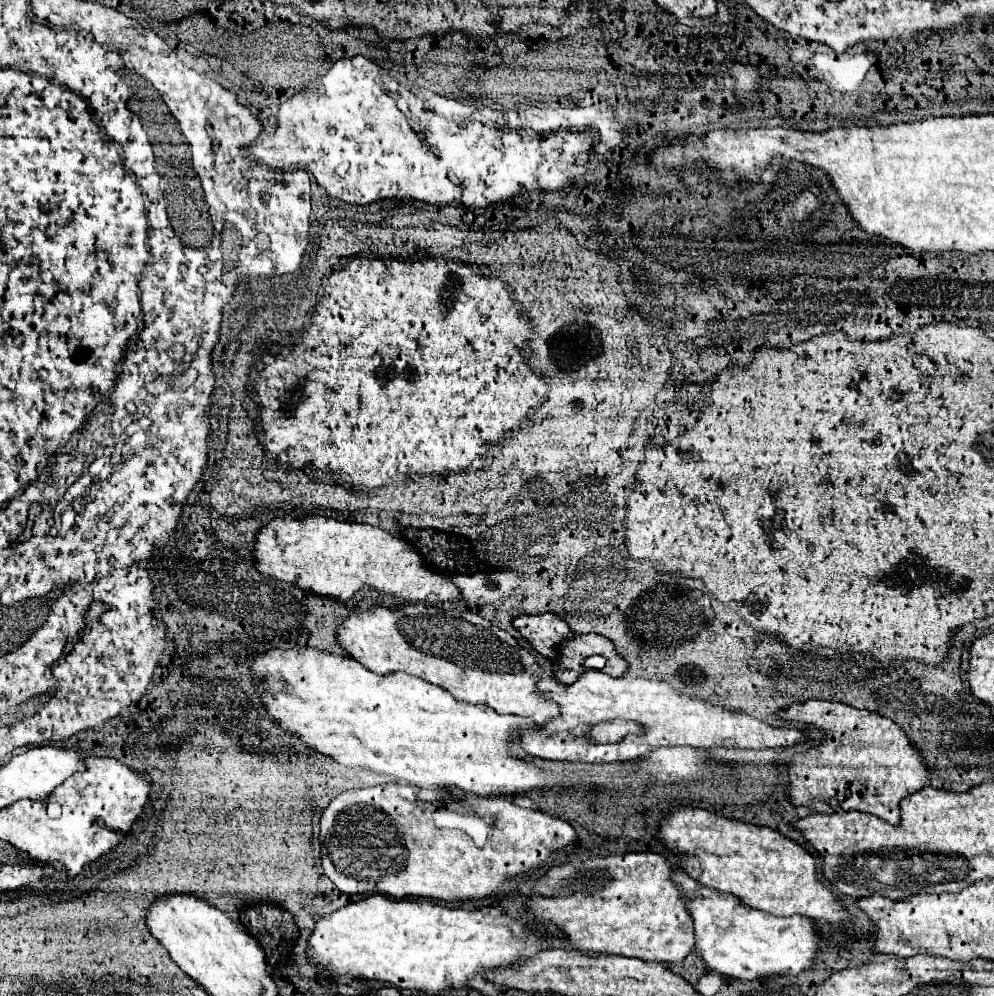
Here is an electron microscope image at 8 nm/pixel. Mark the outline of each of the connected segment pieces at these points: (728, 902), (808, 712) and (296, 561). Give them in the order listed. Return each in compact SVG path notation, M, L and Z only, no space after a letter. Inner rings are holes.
M678 869L672 871L670 879L682 887L682 899L694 921L694 951L704 959L708 969L736 979L758 979L784 973L798 975L814 965L822 939L812 931L814 927L808 917L776 917L746 907L734 895L712 891Z
M810 699L778 711L776 717L788 723L800 721L824 733L820 745L790 757L790 761L784 763L790 777L786 795L796 807L832 813L828 801L842 799L846 811L864 811L896 825L900 821L900 799L922 789L930 777L930 771L922 761L922 753L910 745L904 731L894 721L876 713L860 711L844 703Z
M322 515L270 519L256 533L254 559L254 567L262 575L342 601L358 593L360 585L374 587L382 595L392 595L400 601L436 603L462 597L452 581L430 571L402 539L394 539L388 531L372 525L336 521Z

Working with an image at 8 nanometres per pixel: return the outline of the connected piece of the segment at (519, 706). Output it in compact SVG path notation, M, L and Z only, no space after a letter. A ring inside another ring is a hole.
M360 601L336 629L336 641L352 659L370 671L378 671L378 675L386 675L386 671L404 671L450 691L456 701L466 701L472 705L482 703L500 715L530 717L534 723L546 723L546 719L558 715L558 707L554 707L554 703L546 703L546 699L542 699L540 691L536 689L540 669L534 653L520 647L510 633L496 627L492 621L474 621L474 613L470 611L426 607L422 603L384 607L376 601Z

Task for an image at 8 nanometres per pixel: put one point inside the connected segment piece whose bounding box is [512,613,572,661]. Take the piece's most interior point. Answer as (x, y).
(544, 632)

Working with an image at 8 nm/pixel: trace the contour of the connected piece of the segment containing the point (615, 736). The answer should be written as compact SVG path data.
M600 723L592 731L592 741L594 743L616 743L622 739L622 735L628 735L630 731L638 731L632 723Z

